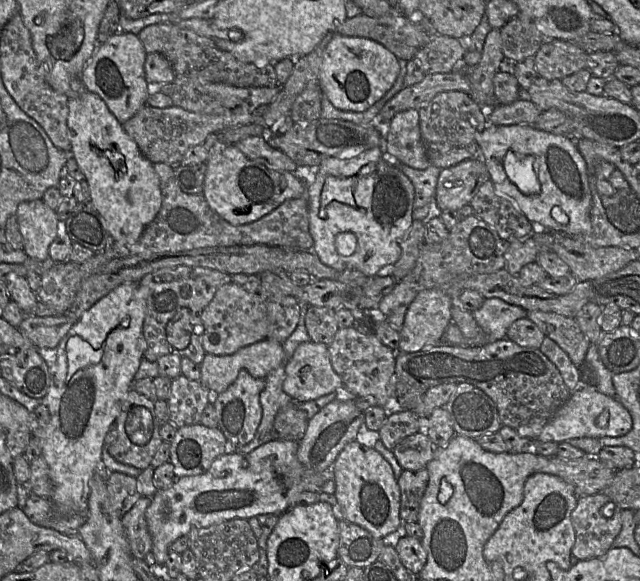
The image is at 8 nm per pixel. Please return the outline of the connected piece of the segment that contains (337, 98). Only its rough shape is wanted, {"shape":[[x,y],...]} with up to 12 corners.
{"shape":[[334,33],[319,85],[362,112],[394,85],[399,59],[367,38]]}

